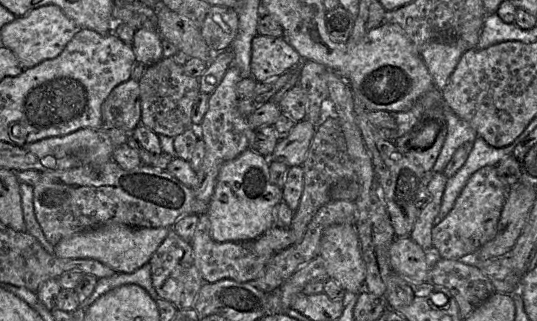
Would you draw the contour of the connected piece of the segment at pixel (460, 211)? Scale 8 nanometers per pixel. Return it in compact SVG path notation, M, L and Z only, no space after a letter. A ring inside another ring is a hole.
M485 166L471 175L454 206L432 229L432 245L440 259L472 261L473 255L497 232L497 224L509 187L502 182L496 166Z

